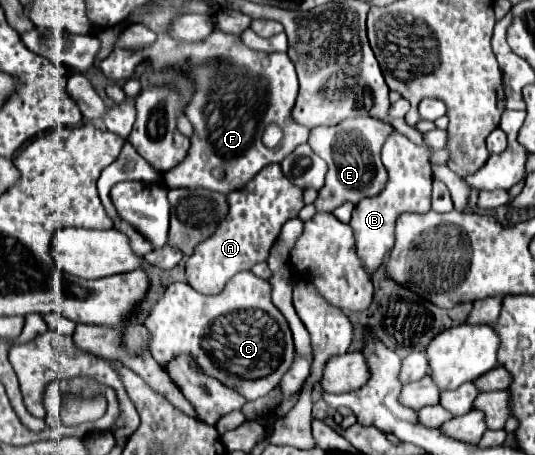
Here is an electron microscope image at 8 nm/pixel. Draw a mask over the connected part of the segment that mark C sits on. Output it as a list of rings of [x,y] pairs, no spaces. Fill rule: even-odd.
[[[253,272],[235,274],[215,296],[201,294],[187,282],[175,282],[143,324],[151,332],[151,354],[161,368],[179,354],[189,354],[201,372],[237,390],[245,400],[267,396],[295,356],[289,324],[271,302],[271,284]]]

